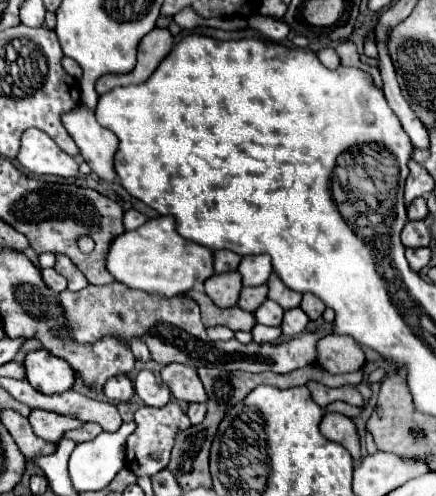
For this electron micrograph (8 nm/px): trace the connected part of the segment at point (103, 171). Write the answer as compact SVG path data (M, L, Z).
M83 105L77 111L65 113L63 125L69 131L69 135L75 139L91 171L97 173L101 181L113 183L117 179L115 153L119 147L119 139L115 137L115 133L101 127L95 121L95 115L87 111Z

